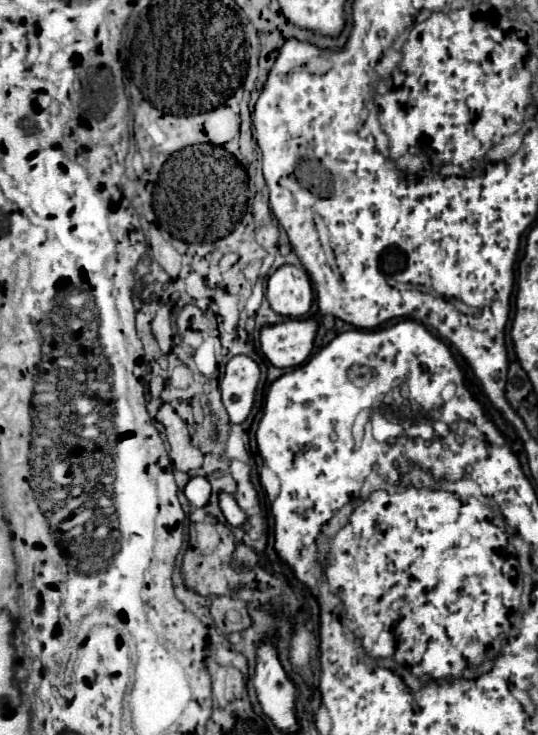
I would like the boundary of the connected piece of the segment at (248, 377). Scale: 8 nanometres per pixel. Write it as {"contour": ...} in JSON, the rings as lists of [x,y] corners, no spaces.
{"contour":[[[236,355],[228,361],[224,379],[220,381],[222,403],[230,415],[232,424],[246,421],[254,407],[256,387],[260,381],[260,367],[248,355]]]}

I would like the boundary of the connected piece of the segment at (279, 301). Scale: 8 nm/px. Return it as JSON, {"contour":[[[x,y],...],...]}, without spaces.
{"contour":[[[282,265],[268,279],[270,307],[284,317],[302,317],[312,307],[312,283],[304,269]]]}

